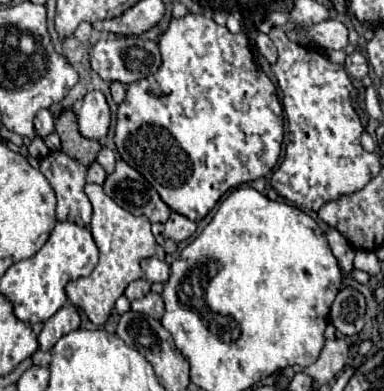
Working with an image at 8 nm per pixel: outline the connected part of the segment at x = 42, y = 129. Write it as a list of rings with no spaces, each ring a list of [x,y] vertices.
[[[43,109],[37,113],[35,117],[35,129],[39,135],[47,135],[47,133],[53,133],[53,115],[49,109]]]

